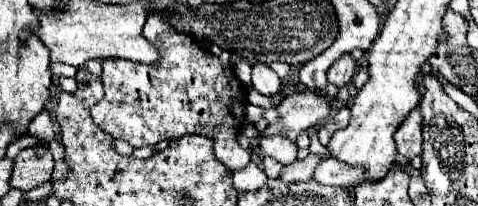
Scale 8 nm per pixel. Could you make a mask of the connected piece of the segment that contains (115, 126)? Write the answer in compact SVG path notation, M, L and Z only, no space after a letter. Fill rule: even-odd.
M148 17L144 37L160 45L164 61L160 65L144 65L124 59L102 61L104 99L94 105L92 117L114 139L122 139L132 147L144 147L162 139L178 139L188 133L206 135L214 141L214 153L230 171L250 163L250 151L242 149L236 141L244 125L246 87L234 75L222 71L220 59L212 57L206 47L184 33L168 29L160 17Z

